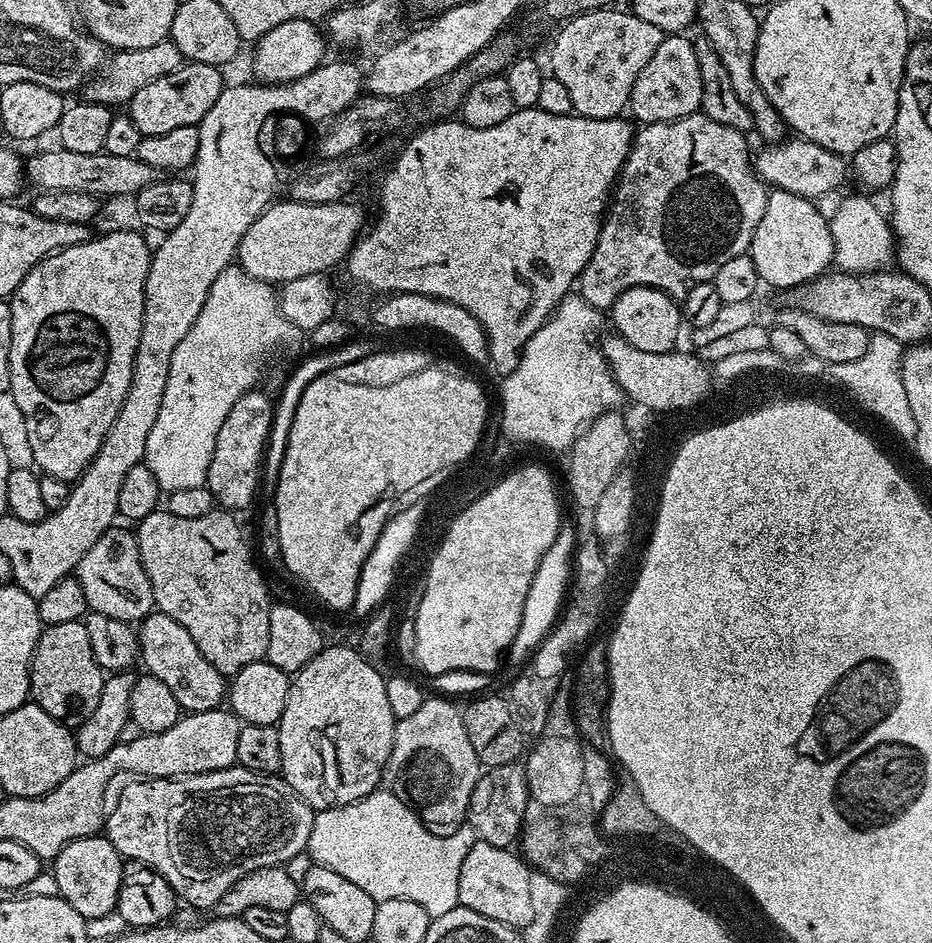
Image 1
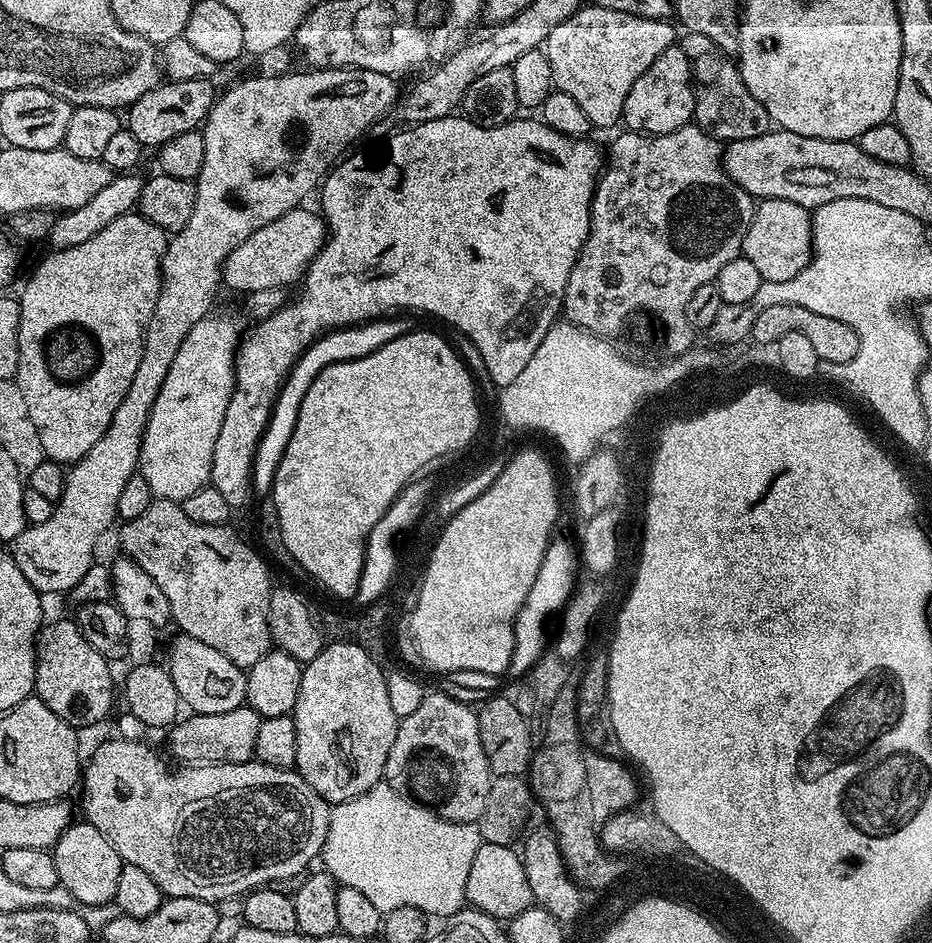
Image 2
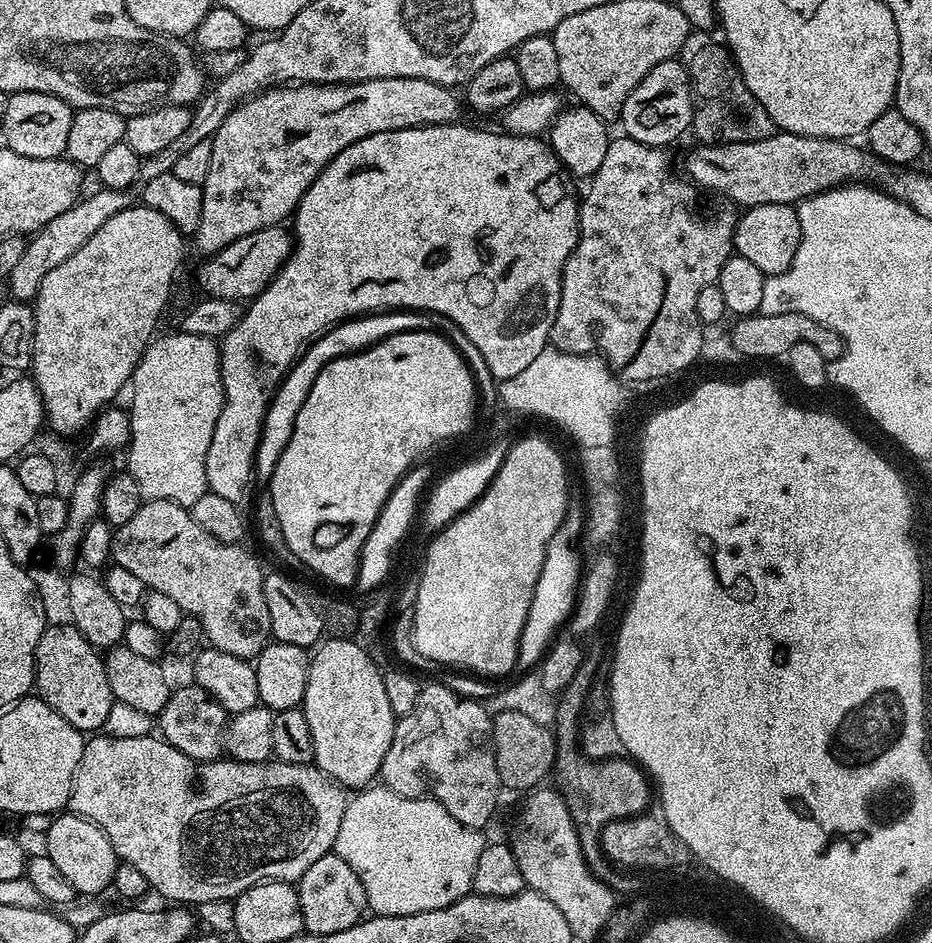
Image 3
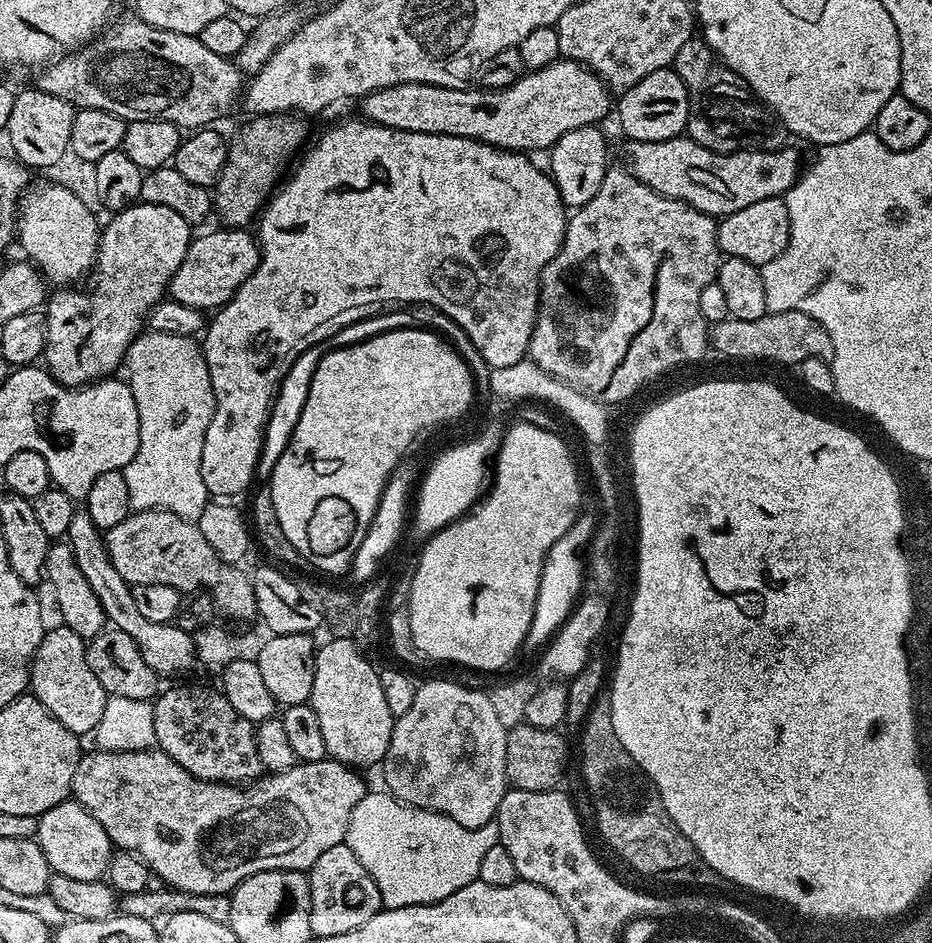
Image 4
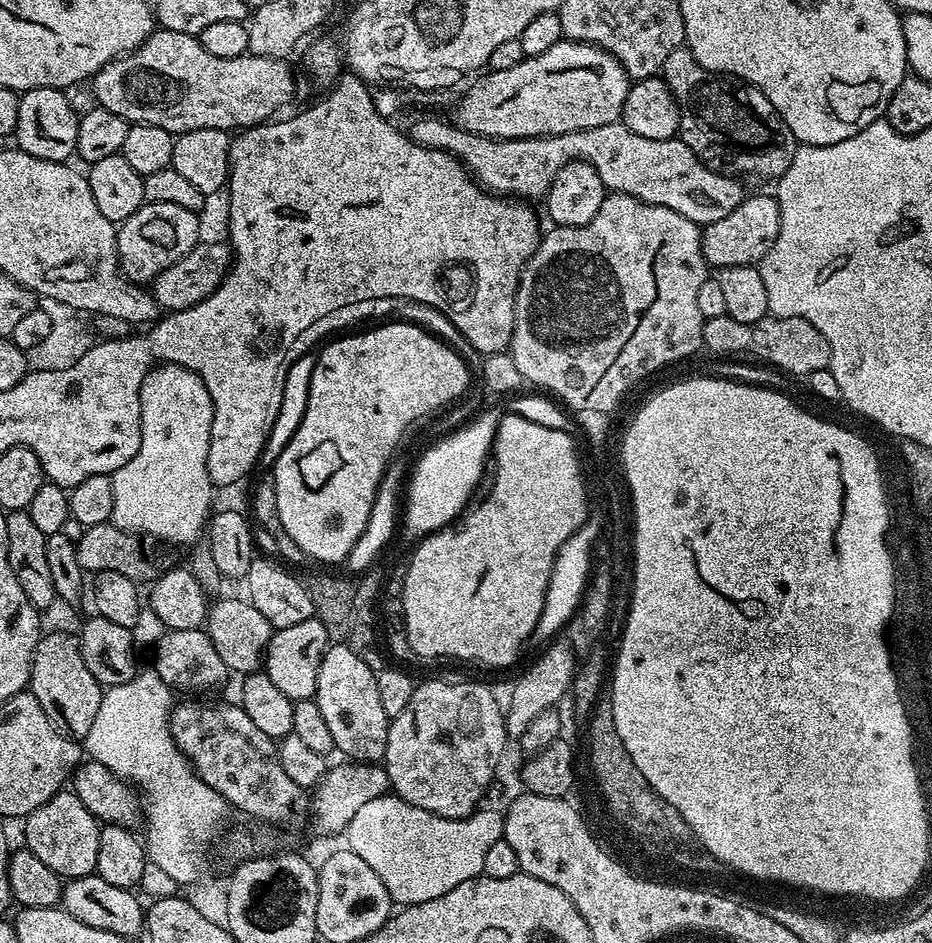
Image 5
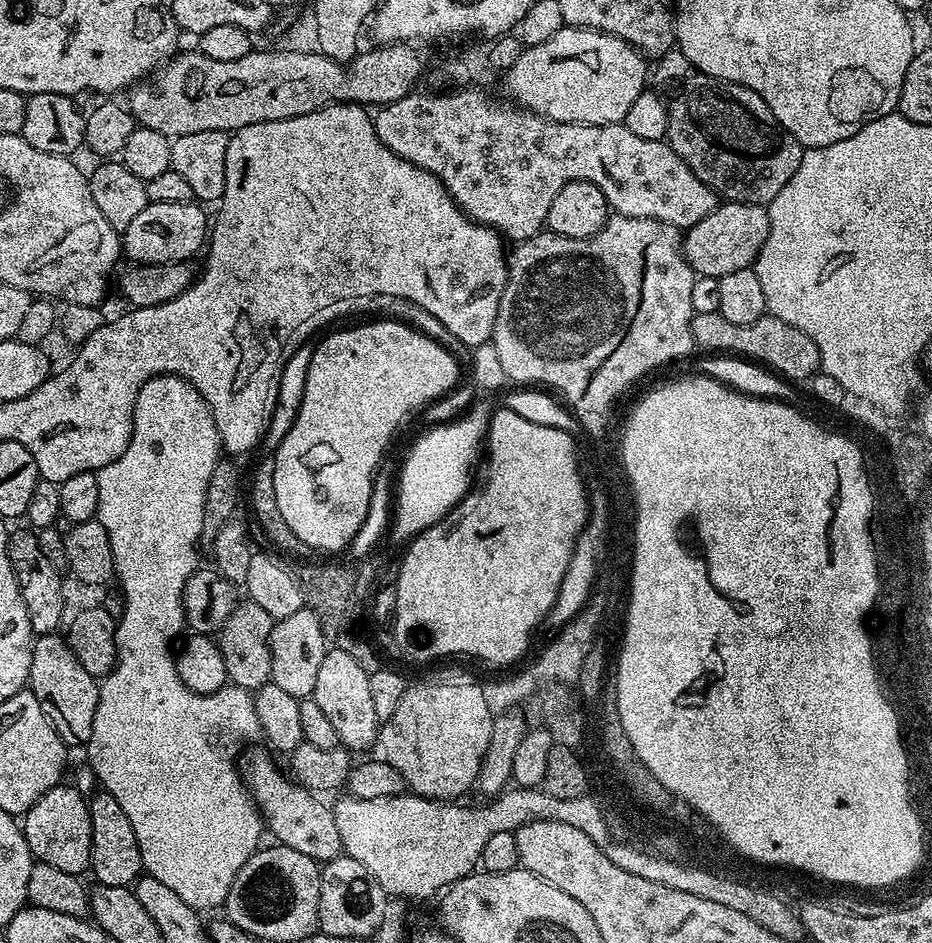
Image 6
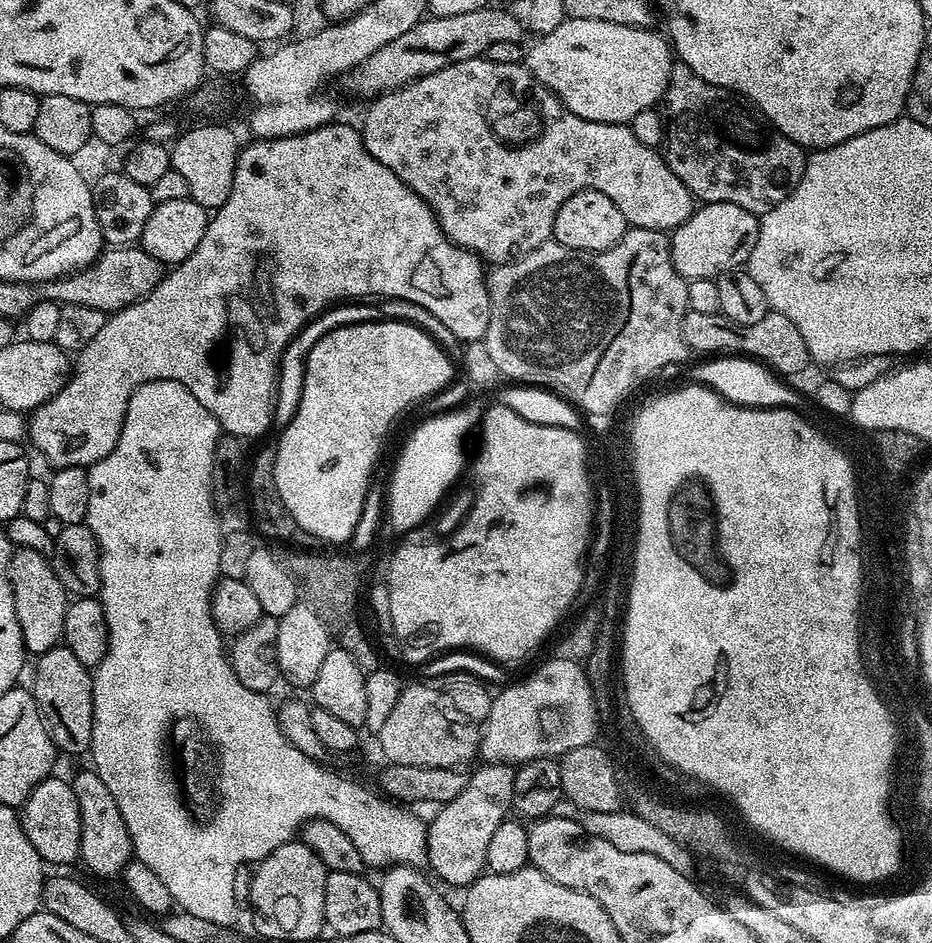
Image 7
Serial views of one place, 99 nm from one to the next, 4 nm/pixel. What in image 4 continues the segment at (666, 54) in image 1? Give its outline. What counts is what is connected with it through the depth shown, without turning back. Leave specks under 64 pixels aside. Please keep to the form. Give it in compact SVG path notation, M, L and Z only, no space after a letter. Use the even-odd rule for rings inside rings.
M669 66L662 70L654 70L654 74L646 74L642 82L630 86L630 90L619 93L618 108L620 104L620 128L628 135L629 141L641 140L642 142L666 142L675 136L681 135L688 126L688 91L686 82L677 74L675 67Z

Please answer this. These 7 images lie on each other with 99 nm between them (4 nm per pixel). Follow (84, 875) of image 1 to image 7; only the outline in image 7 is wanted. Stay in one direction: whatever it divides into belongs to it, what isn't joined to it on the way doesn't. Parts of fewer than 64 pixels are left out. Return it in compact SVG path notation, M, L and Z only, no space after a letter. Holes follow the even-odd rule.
M53 774L47 776L42 782L38 782L38 786L34 786L34 790L28 795L26 802L19 809L18 815L26 838L30 838L30 846L34 846L34 850L38 850L38 854L45 865L72 863L75 865L79 861L82 820L78 810L78 798L74 798L74 790L67 779L63 780L59 774Z

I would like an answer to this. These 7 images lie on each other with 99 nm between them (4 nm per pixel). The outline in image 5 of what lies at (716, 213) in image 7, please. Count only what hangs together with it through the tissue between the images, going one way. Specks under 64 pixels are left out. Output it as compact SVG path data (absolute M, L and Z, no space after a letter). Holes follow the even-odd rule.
M749 195L726 218L718 218L718 222L703 225L700 241L702 254L713 269L719 270L730 266L756 266L764 259L764 255L774 246L774 238L778 238L778 230L782 226L780 207L775 195Z

